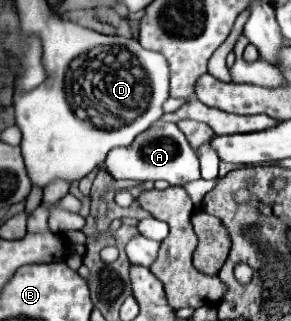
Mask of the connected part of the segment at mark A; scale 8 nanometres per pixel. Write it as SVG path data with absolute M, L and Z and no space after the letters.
M162 120L152 124L148 132L136 136L136 140L128 148L114 148L112 152L108 152L104 164L114 180L166 180L172 186L184 186L188 182L200 180L200 162L186 136L176 124L168 124Z

